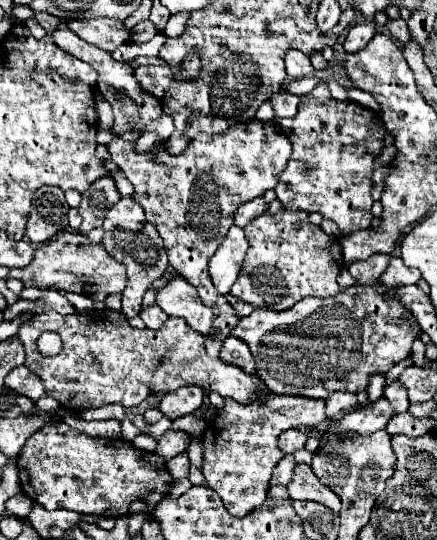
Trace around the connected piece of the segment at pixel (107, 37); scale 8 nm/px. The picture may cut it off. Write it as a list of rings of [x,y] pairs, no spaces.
[[[73,19],[69,21],[69,29],[85,39],[87,43],[101,47],[105,51],[117,49],[121,43],[129,41],[129,31],[121,21],[111,19]]]

